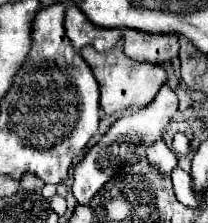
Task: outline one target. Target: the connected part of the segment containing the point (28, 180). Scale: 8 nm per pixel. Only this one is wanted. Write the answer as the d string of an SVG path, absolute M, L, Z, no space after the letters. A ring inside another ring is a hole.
M24 174L22 180L20 180L20 186L26 188L26 190L38 190L40 192L42 186L44 186L44 182L38 176L34 176L34 174Z

